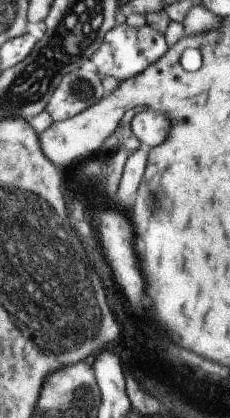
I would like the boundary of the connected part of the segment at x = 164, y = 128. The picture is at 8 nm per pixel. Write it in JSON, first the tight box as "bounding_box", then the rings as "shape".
{"bounding_box":[130,109,172,150],"shape":[[[144,109],[144,111],[137,113],[130,125],[140,139],[142,147],[150,150],[166,141],[170,127],[172,127],[172,123],[168,121],[166,116],[152,109]]]}

